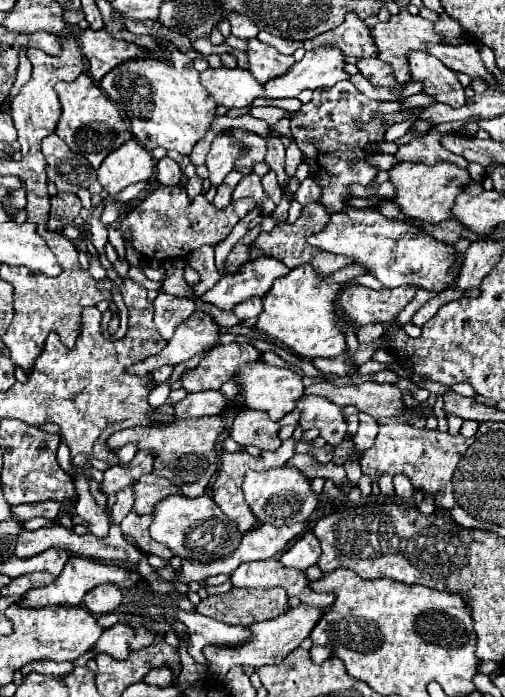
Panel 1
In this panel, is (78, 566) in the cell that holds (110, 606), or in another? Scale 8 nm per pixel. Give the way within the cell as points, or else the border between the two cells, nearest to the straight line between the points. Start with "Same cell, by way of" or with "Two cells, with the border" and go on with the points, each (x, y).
Two cells, with the border (82, 606), (86, 592), (89, 592), (92, 588), (95, 588), (100, 584), (112, 583), (117, 585), (117, 587), (121, 587), (122, 589)

